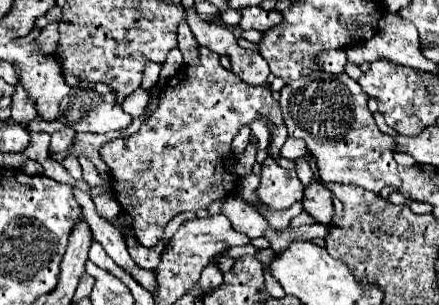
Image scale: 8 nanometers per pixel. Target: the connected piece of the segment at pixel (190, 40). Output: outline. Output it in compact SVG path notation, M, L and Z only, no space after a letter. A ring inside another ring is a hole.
M183 18L181 24L179 24L179 50L183 54L183 60L185 64L193 64L197 62L197 42L195 42L195 36L191 34L191 28L187 24L187 20Z

